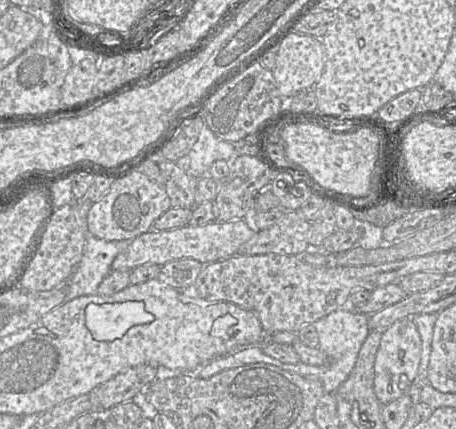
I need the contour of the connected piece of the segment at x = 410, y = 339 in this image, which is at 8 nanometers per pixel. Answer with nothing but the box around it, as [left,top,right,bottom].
[374,317,421,405]

